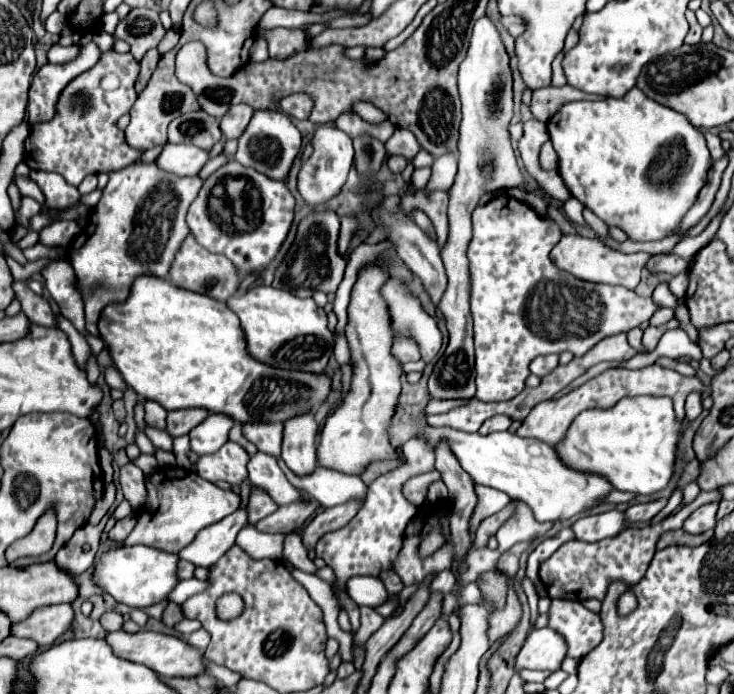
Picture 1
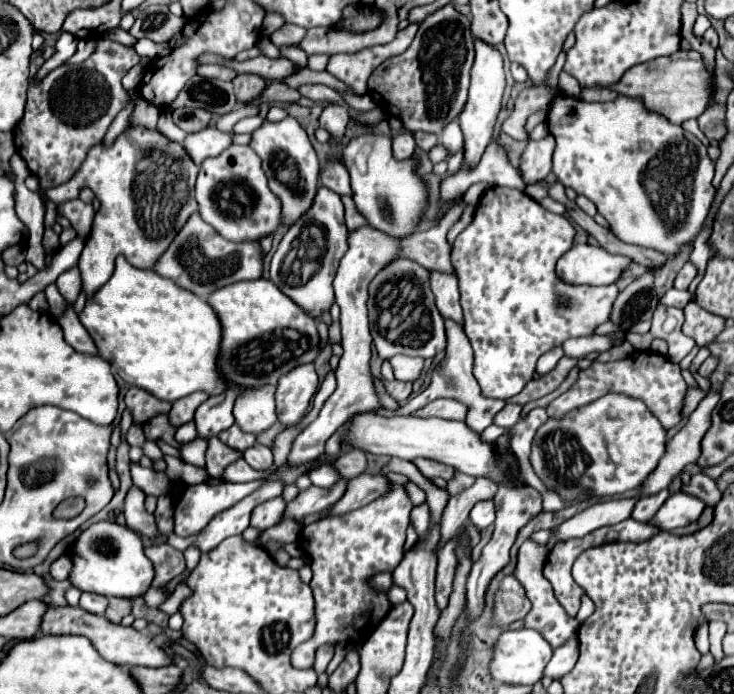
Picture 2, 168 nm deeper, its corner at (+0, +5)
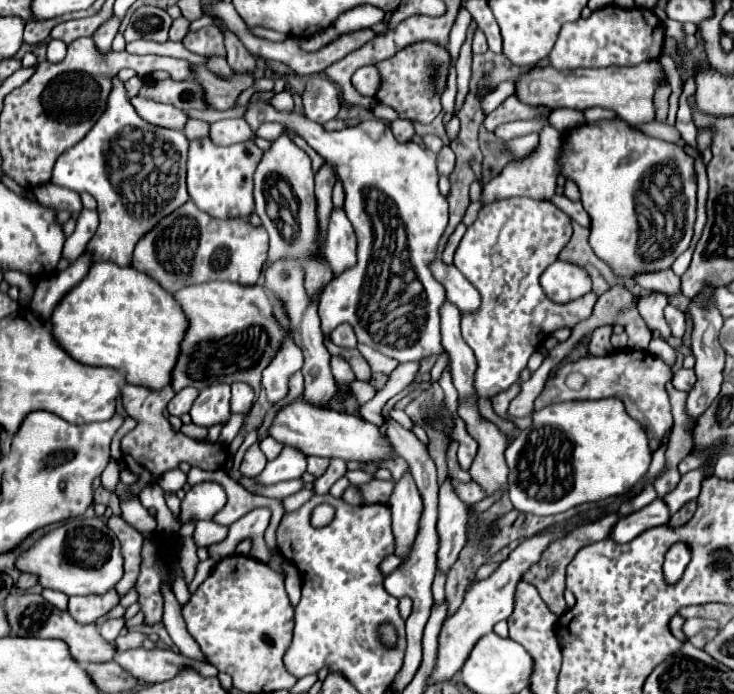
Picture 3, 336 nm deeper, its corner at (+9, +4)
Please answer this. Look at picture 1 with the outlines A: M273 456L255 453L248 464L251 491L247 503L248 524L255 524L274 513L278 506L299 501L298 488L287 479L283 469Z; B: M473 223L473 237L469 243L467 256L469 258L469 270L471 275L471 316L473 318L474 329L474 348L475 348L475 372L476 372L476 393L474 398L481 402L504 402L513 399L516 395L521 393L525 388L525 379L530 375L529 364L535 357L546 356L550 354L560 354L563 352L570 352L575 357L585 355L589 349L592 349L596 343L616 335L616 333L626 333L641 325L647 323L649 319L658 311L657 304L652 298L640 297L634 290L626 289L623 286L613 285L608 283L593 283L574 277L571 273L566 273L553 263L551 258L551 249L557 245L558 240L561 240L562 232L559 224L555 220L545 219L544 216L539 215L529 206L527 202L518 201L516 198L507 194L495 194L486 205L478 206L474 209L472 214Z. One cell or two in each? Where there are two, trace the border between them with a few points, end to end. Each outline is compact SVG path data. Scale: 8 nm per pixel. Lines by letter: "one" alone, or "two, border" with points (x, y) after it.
A: two, border (252, 484), (258, 486), (278, 505)
B: one

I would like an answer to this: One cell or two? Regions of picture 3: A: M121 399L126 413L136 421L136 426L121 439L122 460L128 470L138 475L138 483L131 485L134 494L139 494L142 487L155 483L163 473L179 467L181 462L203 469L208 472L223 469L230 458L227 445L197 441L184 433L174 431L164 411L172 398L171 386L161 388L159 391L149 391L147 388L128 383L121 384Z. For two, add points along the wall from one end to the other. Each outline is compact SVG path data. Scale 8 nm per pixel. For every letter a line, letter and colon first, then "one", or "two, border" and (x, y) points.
A: one

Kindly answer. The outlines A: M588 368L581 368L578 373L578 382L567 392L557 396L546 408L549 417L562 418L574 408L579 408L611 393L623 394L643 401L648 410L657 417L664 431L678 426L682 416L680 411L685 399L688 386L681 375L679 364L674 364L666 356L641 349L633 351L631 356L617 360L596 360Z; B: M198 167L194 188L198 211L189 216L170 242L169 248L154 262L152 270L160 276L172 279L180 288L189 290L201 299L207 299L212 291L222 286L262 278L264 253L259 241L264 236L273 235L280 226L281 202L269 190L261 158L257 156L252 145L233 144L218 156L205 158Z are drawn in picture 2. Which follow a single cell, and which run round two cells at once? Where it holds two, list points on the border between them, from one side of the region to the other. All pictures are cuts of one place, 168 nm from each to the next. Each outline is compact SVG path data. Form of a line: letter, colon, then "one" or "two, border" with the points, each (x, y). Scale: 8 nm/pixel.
A: one
B: two, border (198, 211), (225, 238), (233, 241), (240, 241), (242, 239), (258, 241)

